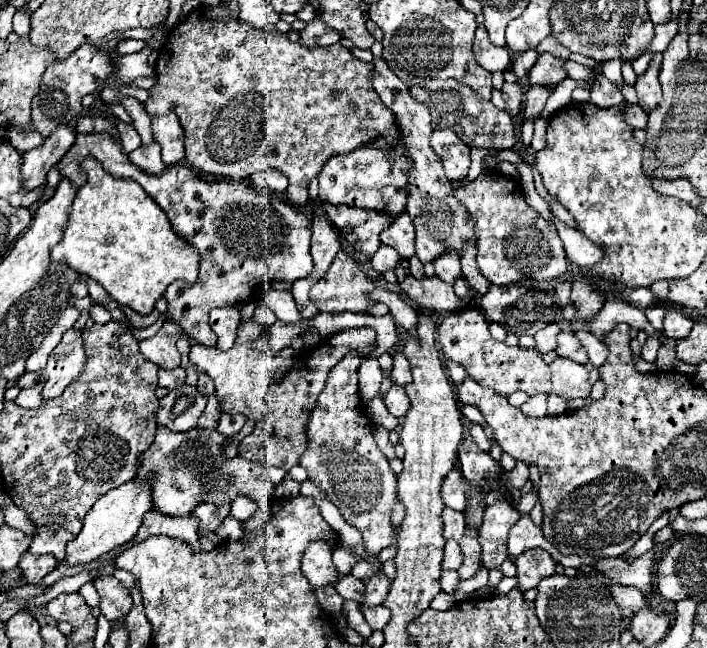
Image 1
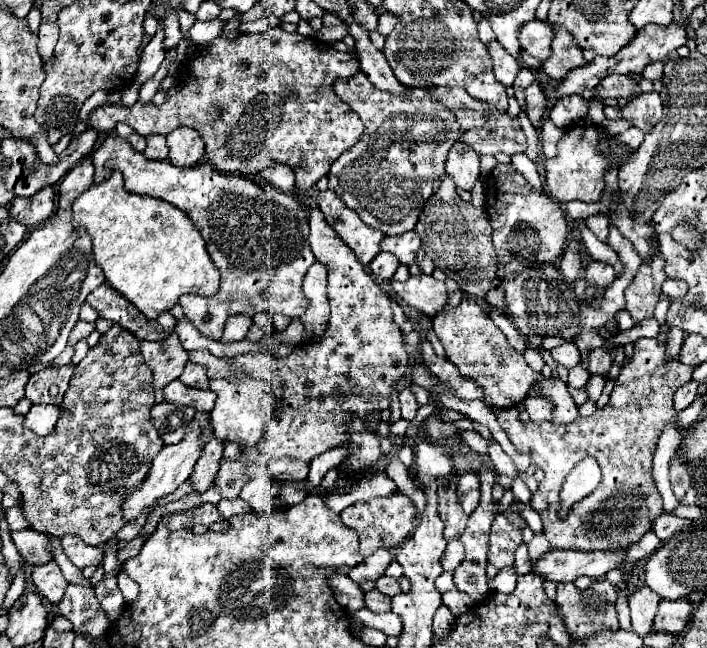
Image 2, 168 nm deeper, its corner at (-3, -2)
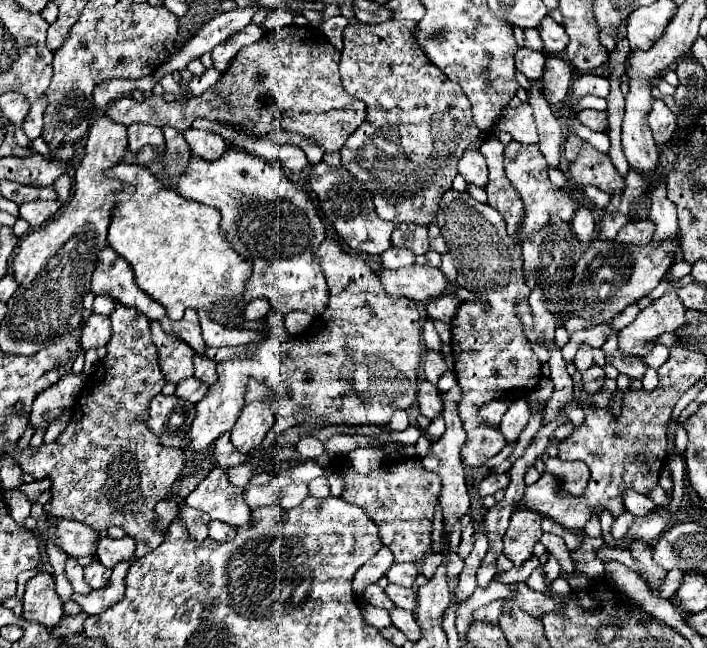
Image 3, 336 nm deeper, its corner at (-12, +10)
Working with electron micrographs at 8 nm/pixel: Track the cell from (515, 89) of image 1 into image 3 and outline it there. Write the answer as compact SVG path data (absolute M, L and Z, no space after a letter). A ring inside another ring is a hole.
M548 58L544 66L544 98L548 100L550 106L560 104L570 88L570 78L572 78L572 68L566 60L562 58Z

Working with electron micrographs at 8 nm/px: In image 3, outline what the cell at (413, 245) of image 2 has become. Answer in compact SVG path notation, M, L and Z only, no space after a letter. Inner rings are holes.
M398 224L398 228L392 232L392 244L400 248L408 248L414 254L424 254L428 246L428 226L416 226L416 224Z

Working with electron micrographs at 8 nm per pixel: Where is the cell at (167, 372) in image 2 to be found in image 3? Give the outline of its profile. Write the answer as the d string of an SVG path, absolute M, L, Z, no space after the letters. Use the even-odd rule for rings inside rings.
M150 322L150 328L152 328L152 342L158 348L158 364L160 364L160 370L164 372L166 380L176 384L178 380L192 376L194 350L178 336L166 334L162 330L160 322Z

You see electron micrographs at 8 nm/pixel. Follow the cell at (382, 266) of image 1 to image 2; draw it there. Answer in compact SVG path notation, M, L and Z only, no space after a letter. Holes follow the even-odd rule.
M381 252L371 264L369 264L369 270L375 278L379 280L391 280L395 270L399 266L399 260L395 260L395 256L391 256L389 252Z

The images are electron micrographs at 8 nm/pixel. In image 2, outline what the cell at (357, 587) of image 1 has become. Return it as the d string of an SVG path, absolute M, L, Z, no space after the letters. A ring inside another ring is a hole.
M379 590L367 592L365 602L367 602L367 608L373 610L373 612L389 612L391 610L391 598L381 594Z

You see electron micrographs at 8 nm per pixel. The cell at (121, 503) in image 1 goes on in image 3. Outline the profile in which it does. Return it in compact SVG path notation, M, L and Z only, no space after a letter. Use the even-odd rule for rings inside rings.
M236 358L230 362L220 362L216 364L216 372L218 372L218 380L216 384L212 384L206 392L206 396L196 404L196 418L192 422L190 432L186 434L186 450L200 454L206 452L210 448L210 444L224 432L230 432L232 426L236 424L242 406L244 406L244 396L246 396L246 382L248 378L256 378L256 380L264 380L264 372L260 372L258 368L260 364L250 358Z

